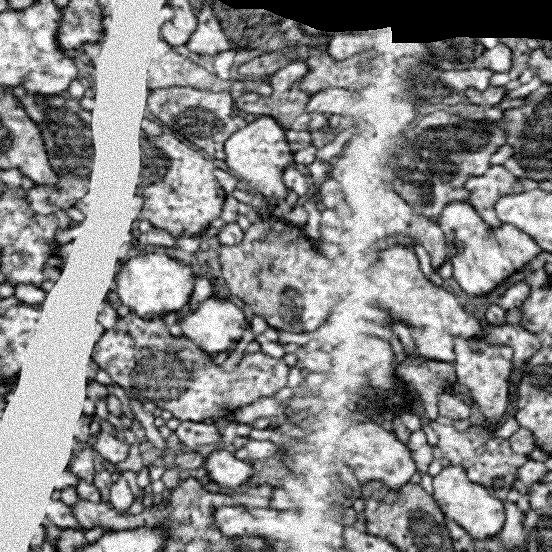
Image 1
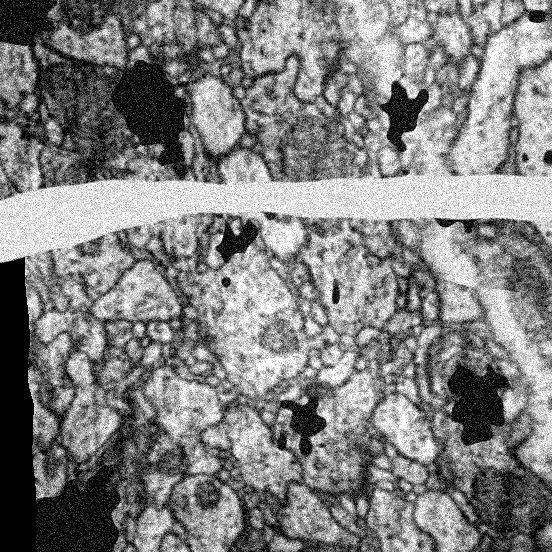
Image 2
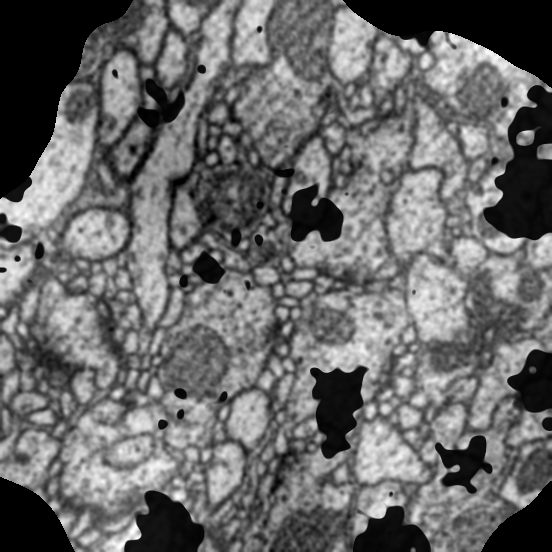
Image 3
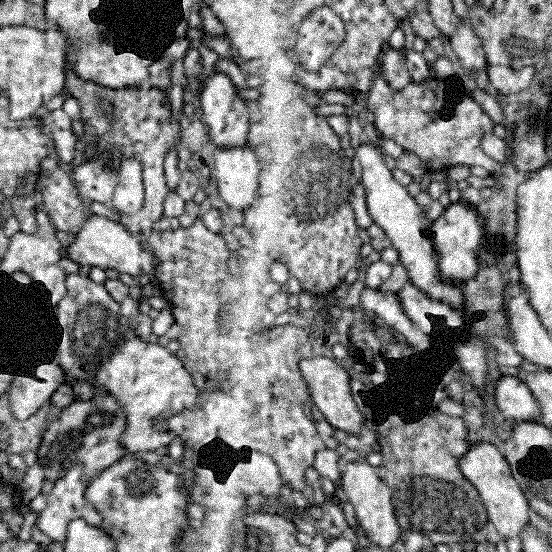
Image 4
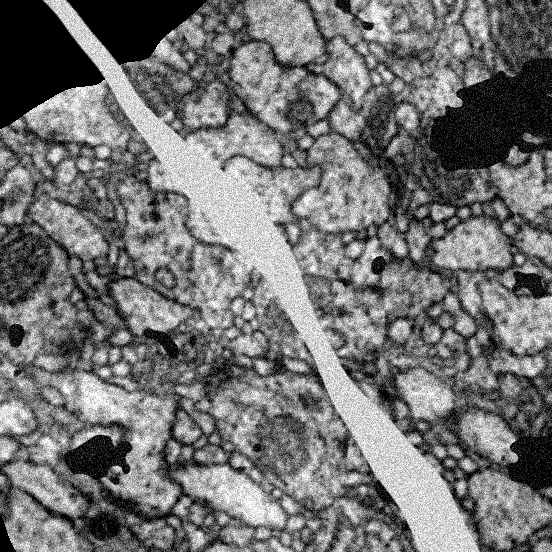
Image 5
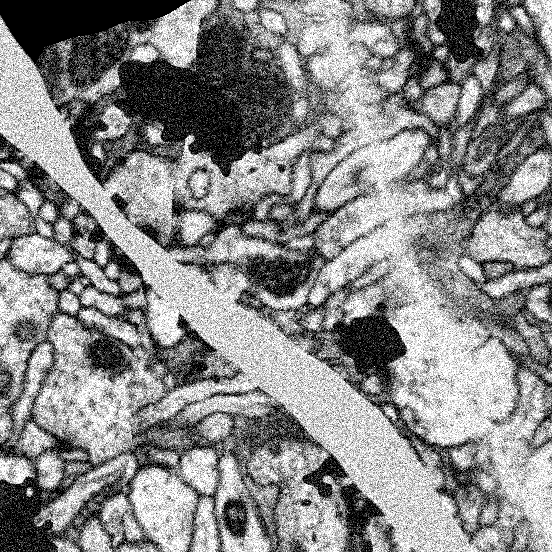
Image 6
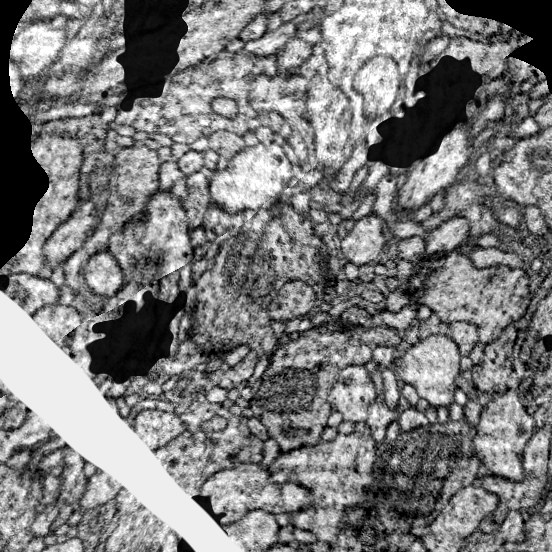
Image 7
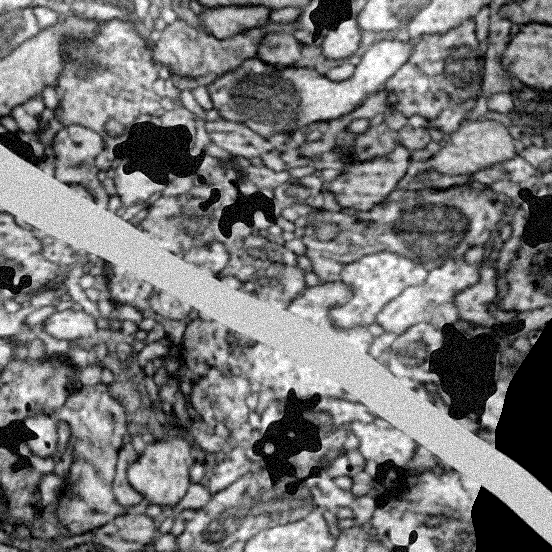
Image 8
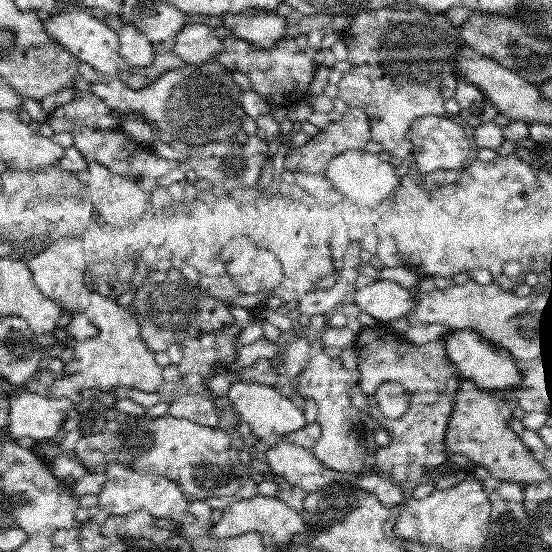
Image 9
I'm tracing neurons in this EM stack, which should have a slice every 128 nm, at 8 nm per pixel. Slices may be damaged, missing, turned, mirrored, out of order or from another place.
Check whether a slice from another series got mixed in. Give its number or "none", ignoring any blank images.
6

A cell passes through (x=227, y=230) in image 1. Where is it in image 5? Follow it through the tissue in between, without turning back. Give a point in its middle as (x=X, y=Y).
(x=431, y=331)

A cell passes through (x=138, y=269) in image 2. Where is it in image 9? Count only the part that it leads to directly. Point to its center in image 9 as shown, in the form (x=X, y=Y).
(x=267, y=412)

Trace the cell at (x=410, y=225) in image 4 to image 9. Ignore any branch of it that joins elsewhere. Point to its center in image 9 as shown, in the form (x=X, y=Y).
(x=362, y=177)

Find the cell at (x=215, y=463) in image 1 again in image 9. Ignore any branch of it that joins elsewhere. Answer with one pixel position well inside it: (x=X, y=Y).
(x=197, y=44)

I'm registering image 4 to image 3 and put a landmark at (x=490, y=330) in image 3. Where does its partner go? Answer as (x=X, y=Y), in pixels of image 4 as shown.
(x=70, y=395)

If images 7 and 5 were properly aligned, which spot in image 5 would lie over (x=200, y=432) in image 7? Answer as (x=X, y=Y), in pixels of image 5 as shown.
(x=199, y=296)

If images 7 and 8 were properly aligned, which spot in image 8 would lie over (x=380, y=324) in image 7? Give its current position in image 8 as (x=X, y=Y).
(x=154, y=392)

